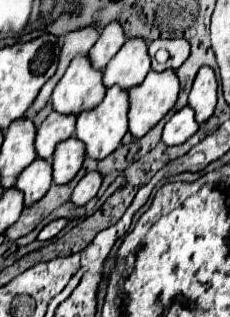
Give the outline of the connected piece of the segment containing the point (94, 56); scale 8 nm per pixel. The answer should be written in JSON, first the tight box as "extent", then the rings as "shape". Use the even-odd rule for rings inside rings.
{"extent":[87,23,125,71],"shape":[[[113,23],[113,25],[107,25],[97,43],[91,47],[91,51],[87,53],[91,65],[99,71],[105,69],[105,65],[113,59],[113,55],[123,47],[125,43],[125,35],[123,35],[123,29],[119,27],[119,23]]]}

